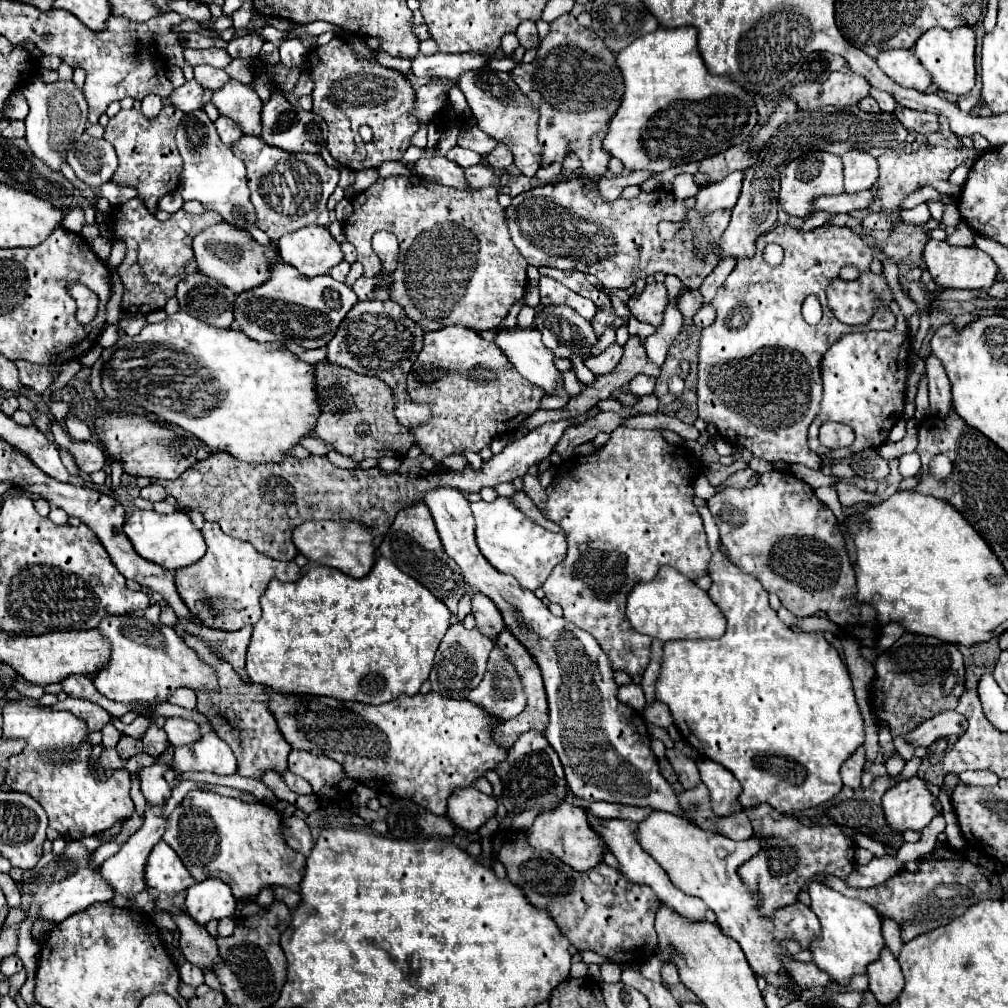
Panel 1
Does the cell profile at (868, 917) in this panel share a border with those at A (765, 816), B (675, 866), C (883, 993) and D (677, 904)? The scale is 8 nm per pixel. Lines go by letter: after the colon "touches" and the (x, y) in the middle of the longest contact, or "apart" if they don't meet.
A: touches (811, 880)
B: touches (819, 924)
C: touches (874, 960)
D: apart

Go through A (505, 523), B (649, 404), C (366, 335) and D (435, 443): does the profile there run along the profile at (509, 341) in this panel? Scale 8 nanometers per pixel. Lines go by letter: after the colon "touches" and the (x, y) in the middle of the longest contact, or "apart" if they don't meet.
A: apart
B: apart
C: apart
D: touches (517, 370)

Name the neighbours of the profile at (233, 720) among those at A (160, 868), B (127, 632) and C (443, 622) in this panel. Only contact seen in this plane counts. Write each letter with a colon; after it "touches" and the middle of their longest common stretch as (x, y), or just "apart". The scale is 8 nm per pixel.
A: apart
B: touches (204, 663)
C: touches (255, 683)

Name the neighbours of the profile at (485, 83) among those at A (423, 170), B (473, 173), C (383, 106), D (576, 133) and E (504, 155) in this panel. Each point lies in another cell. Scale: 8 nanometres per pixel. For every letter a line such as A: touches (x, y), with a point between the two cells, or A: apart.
A: apart
B: apart
C: apart
D: touches (534, 109)
E: touches (507, 148)

